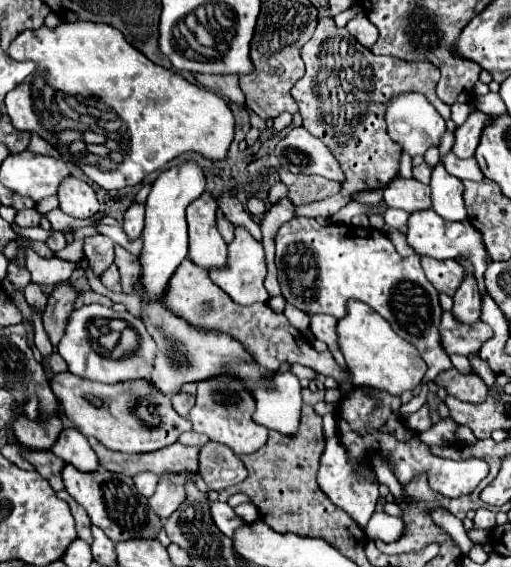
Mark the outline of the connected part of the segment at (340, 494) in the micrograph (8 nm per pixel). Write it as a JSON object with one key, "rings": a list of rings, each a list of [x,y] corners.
{"rings":[[[332,436],[326,440],[326,450],[320,460],[320,470],[318,470],[318,484],[322,492],[344,512],[354,522],[360,522],[360,528],[364,528],[374,514],[376,502],[378,502],[378,482],[364,482],[364,478],[356,478],[352,474],[352,466],[348,466],[348,458],[344,454],[342,442],[338,442],[338,436]]]}

